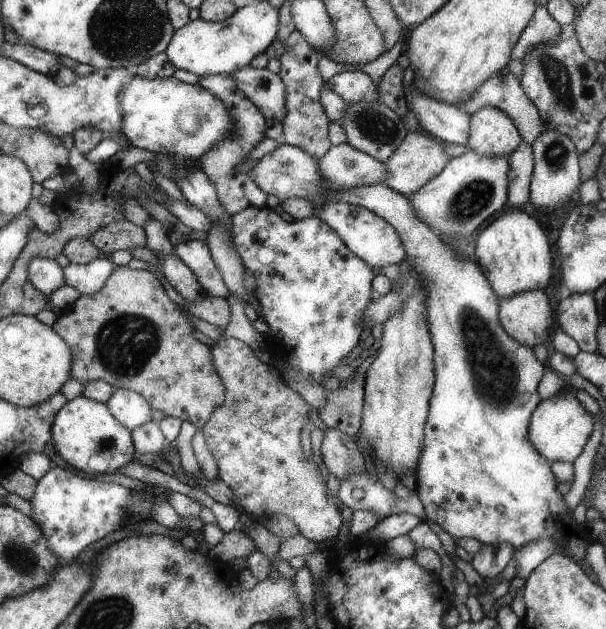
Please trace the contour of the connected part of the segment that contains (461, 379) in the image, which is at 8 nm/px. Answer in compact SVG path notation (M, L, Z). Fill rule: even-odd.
M282 144L272 153L258 159L251 171L246 174L255 182L257 187L261 188L261 191L265 195L275 195L280 202L287 198L301 198L311 202L312 200L321 200L324 197L326 200L325 202L339 201L346 204L353 204L354 206L371 210L373 213L383 217L390 222L399 233L399 237L401 237L401 240L403 241L403 246L405 246L406 263L417 274L420 274L420 277L424 282L426 324L428 325L431 343L434 348L433 391L430 393L429 411L426 413L421 460L418 462L418 467L413 471L413 474L418 477L418 487L414 490L414 493L417 494L417 497L422 501L421 505L424 507L426 520L437 523L437 525L439 525L443 531L446 531L453 539L476 539L482 544L501 544L504 542L505 544L512 545L514 551L530 542L533 542L534 540L539 540L540 538L551 538L555 542L561 542L560 545L564 552L561 554L565 556L570 555L574 562L582 564L580 565L582 569L590 569L589 563L585 563L584 561L586 549L588 548L587 539L581 537L581 535L571 535L571 531L569 531L569 535L567 535L567 539L565 539L565 529L553 529L553 527L583 527L583 525L579 525L579 523L573 521L571 511L563 505L561 494L559 494L555 488L556 479L553 477L550 463L531 445L531 442L527 437L530 417L540 400L537 393L537 384L547 369L544 367L542 362L535 357L533 349L516 342L514 338L509 337L506 330L502 328L501 321L499 321L498 317L499 297L494 290L491 289L490 282L487 281L485 274L482 272L482 269L479 269L477 263L471 258L462 256L457 250L454 250L451 246L448 246L445 242L441 241L431 228L428 228L424 223L421 223L417 217L415 217L415 213L411 210L409 203L407 203L406 197L403 194L393 191L393 189L387 187L385 184L365 184L362 186L346 187L343 188L342 191L333 190L330 192L328 190L328 183L322 180L322 177L318 172L318 159L307 155L307 153L302 152L299 148Z

